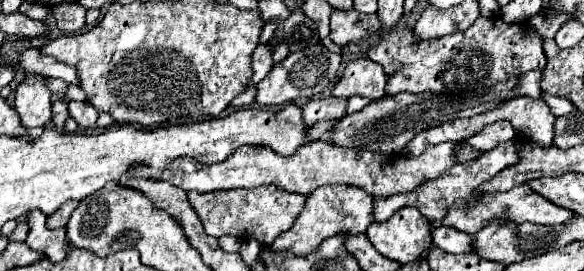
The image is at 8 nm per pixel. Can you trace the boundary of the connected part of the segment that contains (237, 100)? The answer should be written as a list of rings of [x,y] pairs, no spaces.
[[[249,86],[245,92],[241,92],[239,96],[233,98],[233,106],[237,108],[243,108],[243,106],[253,106],[255,104],[255,94],[257,94],[257,88],[255,86]]]

